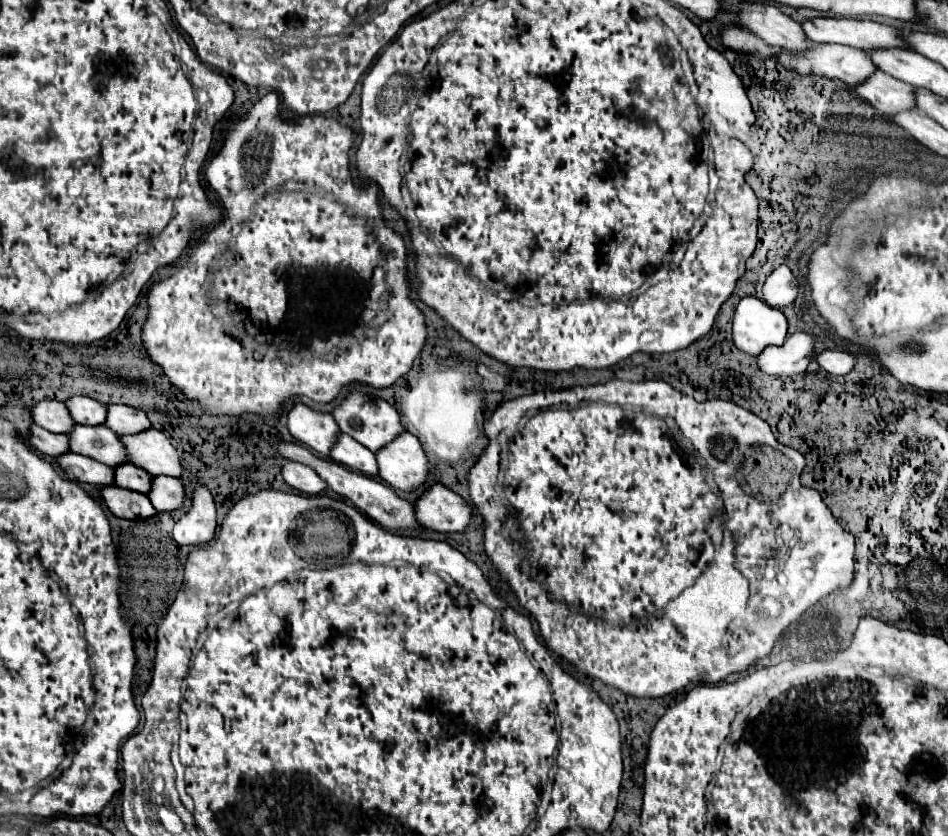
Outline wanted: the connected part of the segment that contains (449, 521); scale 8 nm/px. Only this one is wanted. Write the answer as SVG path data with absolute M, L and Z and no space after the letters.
M443 484L425 488L413 508L417 522L437 532L463 532L471 520L471 508L465 500Z

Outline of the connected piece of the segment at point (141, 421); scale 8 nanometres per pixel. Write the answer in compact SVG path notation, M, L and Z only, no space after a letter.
M107 404L105 426L117 434L133 434L145 428L151 428L147 414L139 408L127 404Z

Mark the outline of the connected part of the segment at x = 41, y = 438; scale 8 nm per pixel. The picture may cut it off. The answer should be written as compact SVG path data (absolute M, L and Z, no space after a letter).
M31 424L27 444L33 450L37 450L39 454L47 456L47 458L55 458L55 456L59 456L59 454L69 450L65 434L53 434L53 432L37 426L37 424Z

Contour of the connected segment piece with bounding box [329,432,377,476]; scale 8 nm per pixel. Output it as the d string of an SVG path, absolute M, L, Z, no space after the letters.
M343 432L337 434L337 440L331 446L329 458L333 462L347 466L347 468L353 468L361 474L367 474L367 476L377 474L375 454L369 452L367 448L361 448L361 444L357 444L357 440L353 440L351 436L345 436Z

